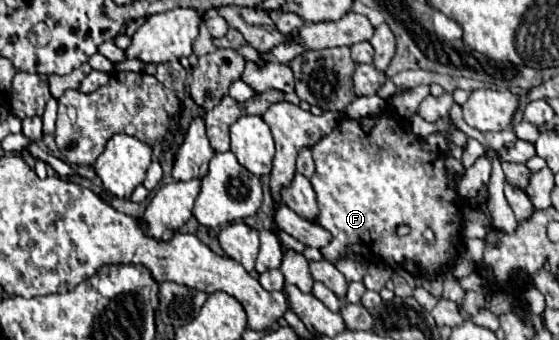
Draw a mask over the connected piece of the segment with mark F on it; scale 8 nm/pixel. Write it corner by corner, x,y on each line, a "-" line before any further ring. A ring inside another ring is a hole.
384,111
378,117
342,119
330,135
312,147
312,155
316,163
312,187
320,209
316,223
332,233
332,243
322,249
330,263
342,255
354,253
364,255
364,261
384,261
390,267
408,259
416,263
422,273
438,273
444,267
452,269
454,255
448,249
452,247
452,237
460,237
466,201
456,193
456,181
446,173
444,157
422,151
416,143
416,135
404,127
404,121
398,115
-
398,225
408,225
410,233
406,237
398,237
-
426,227
434,231
434,243
428,243
422,235

